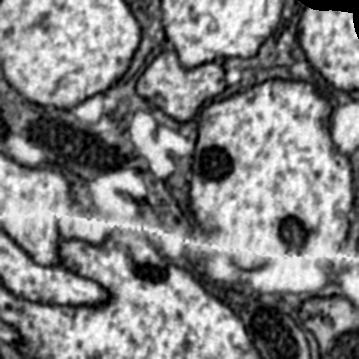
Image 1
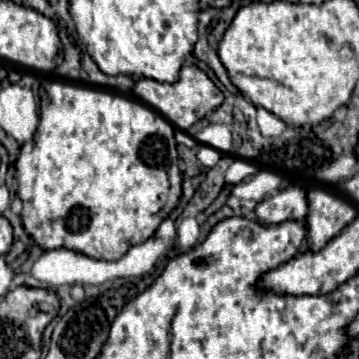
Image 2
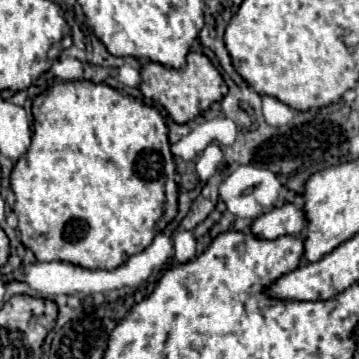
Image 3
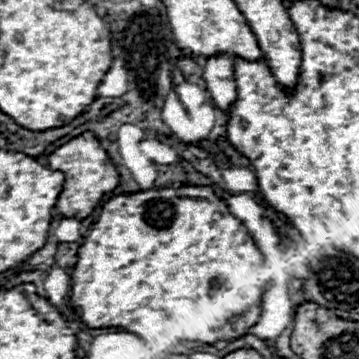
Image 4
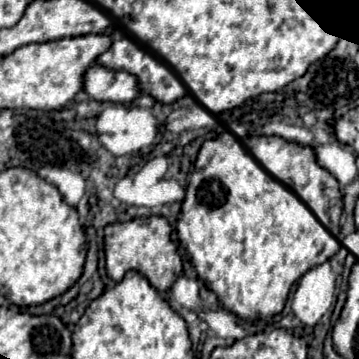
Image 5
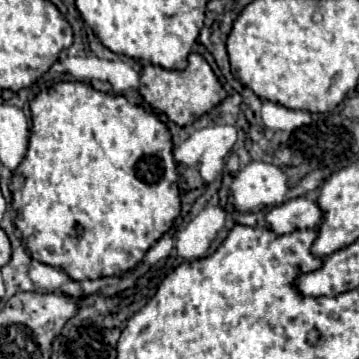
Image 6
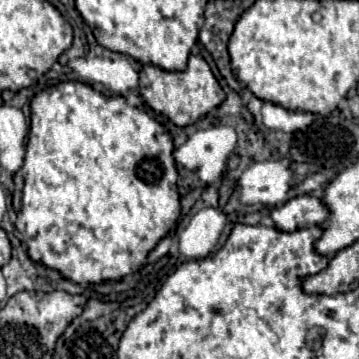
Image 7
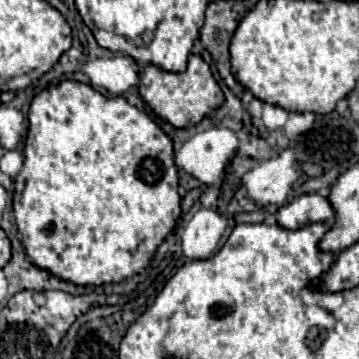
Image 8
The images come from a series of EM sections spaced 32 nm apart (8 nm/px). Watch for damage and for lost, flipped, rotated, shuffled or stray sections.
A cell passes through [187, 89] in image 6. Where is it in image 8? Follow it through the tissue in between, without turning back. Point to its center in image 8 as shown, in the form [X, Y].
[184, 99]

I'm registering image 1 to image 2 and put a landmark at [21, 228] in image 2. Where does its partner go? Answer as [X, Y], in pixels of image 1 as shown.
[346, 241]

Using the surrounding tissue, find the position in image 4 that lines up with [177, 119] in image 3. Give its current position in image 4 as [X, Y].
[114, 182]

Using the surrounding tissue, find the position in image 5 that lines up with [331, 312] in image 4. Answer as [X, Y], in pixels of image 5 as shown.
[358, 109]

